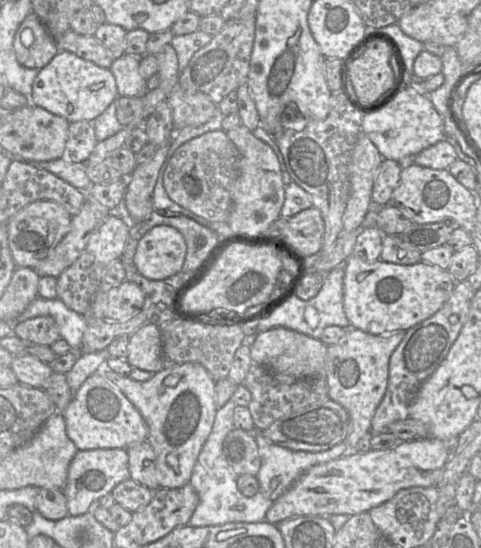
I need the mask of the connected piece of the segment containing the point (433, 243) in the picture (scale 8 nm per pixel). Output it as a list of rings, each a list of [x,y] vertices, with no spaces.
[[[446,219],[436,223],[413,223],[402,233],[395,235],[405,244],[422,253],[446,244],[452,232],[457,228],[459,226],[453,219]]]

